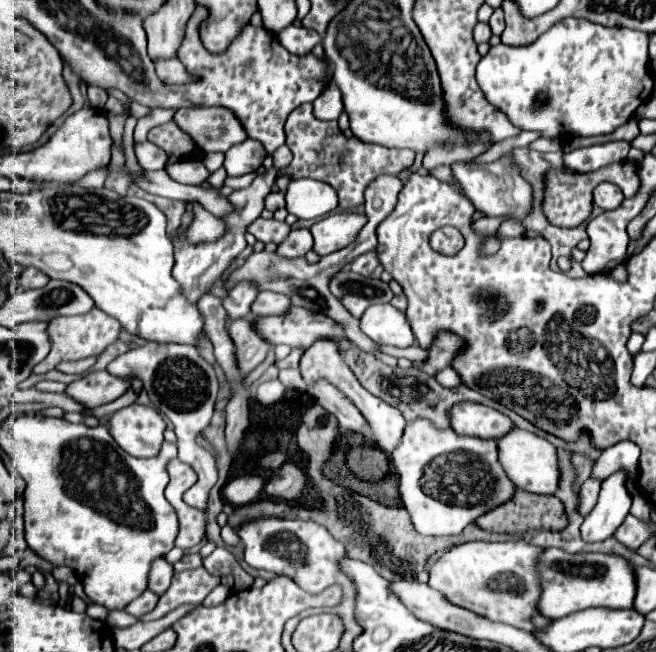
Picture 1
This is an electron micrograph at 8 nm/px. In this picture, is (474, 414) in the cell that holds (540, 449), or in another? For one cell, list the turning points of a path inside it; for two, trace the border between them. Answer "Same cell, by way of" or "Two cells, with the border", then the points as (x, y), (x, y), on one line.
Two cells, with the border (497, 442), (499, 441), (499, 438), (502, 438), (504, 437), (504, 435), (510, 433), (514, 425)

